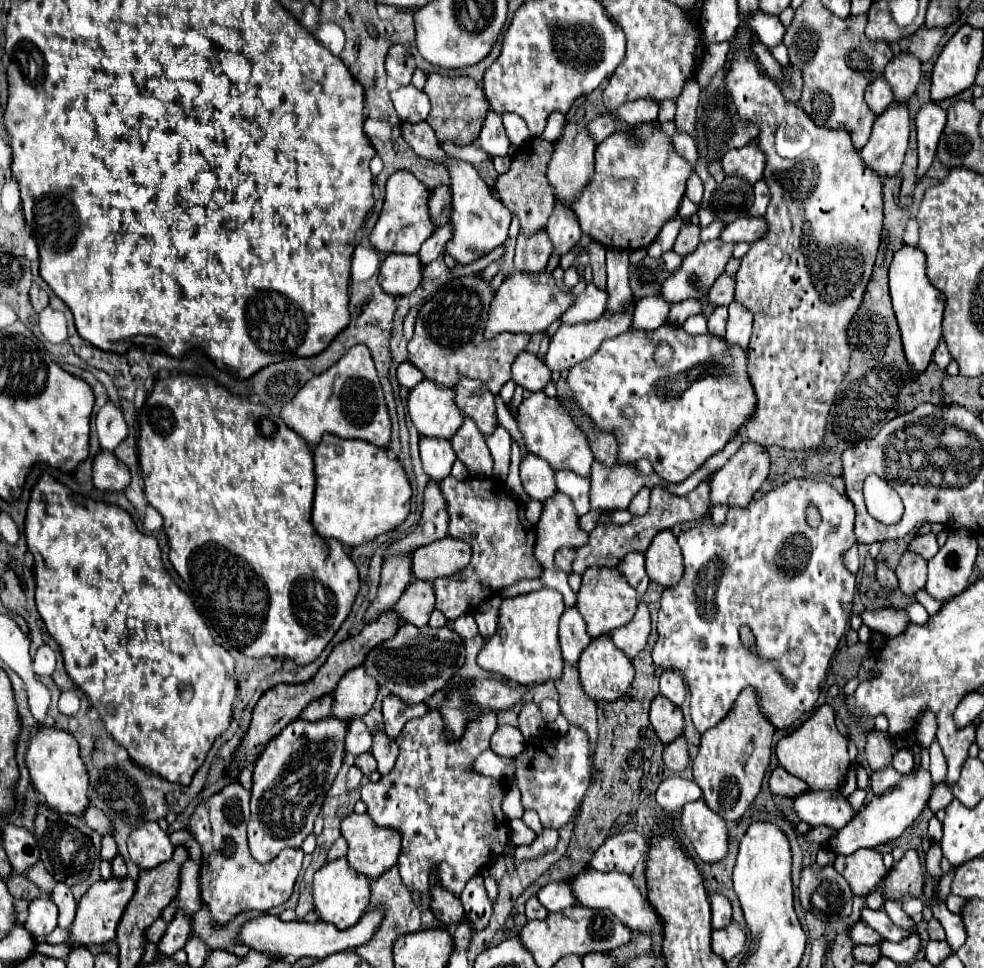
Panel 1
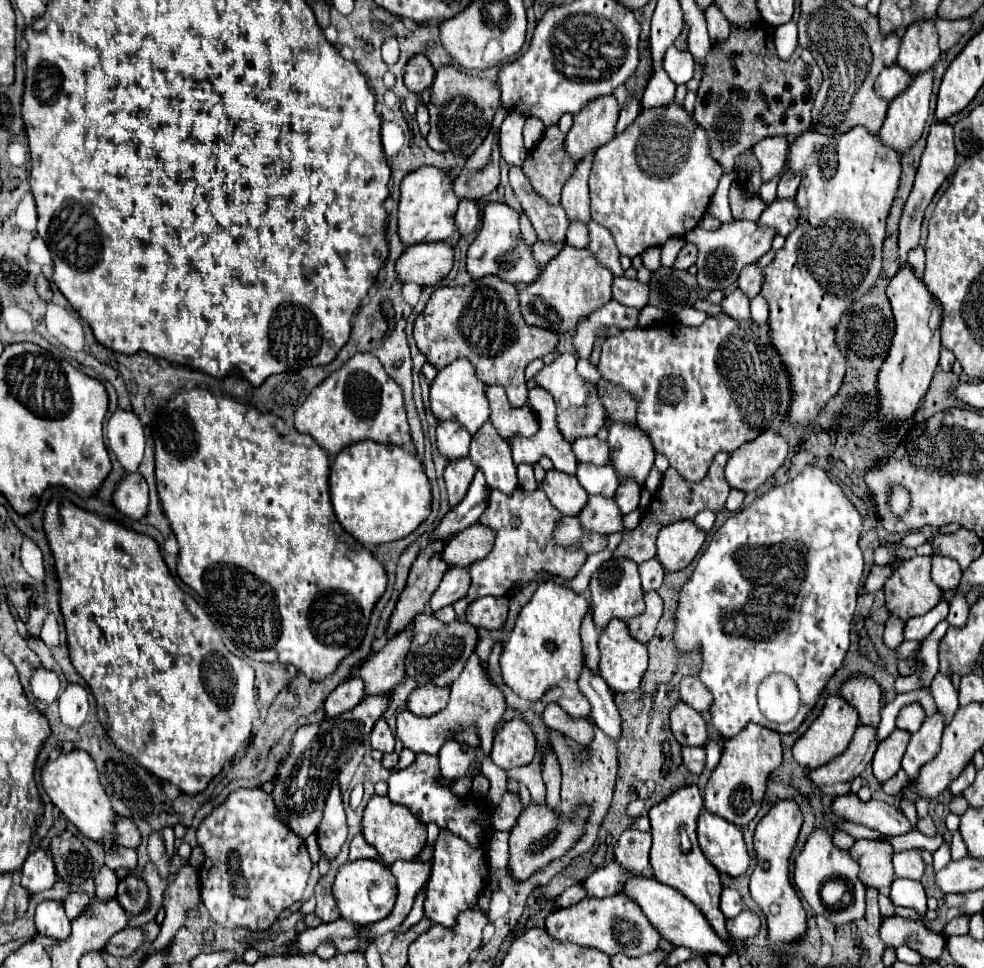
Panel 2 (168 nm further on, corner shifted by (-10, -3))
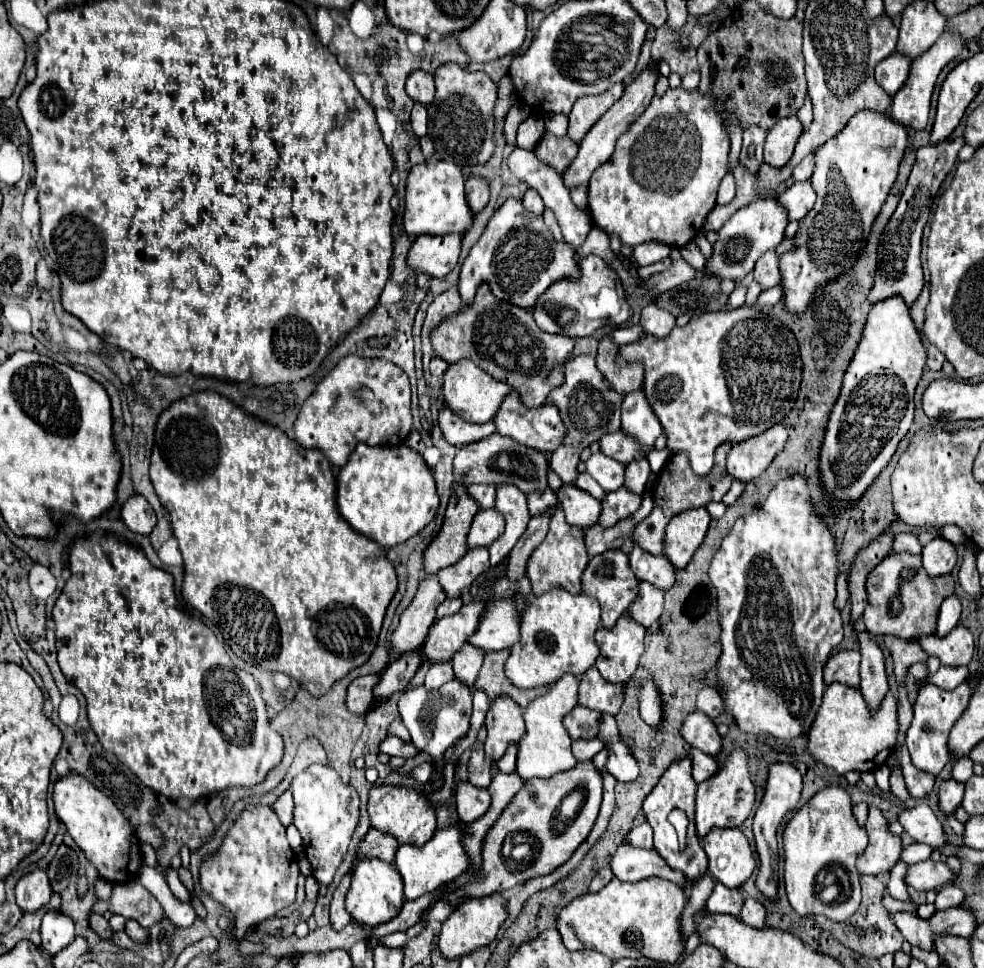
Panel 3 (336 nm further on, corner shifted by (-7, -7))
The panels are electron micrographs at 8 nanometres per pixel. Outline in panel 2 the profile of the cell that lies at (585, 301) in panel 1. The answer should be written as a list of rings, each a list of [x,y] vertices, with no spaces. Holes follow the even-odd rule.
[[[623,275],[613,279],[613,299],[625,307],[643,309],[647,305],[647,295],[649,295],[647,285],[639,283],[637,279],[627,279]]]

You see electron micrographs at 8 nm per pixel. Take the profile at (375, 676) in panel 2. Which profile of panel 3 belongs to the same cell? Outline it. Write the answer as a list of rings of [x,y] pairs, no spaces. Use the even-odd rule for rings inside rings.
[[[426,575],[420,579],[418,593],[410,607],[400,615],[400,623],[392,635],[390,659],[396,661],[400,653],[408,653],[408,649],[416,649],[422,645],[430,625],[436,621],[436,607],[440,605],[440,593],[444,601],[444,589],[436,575]]]

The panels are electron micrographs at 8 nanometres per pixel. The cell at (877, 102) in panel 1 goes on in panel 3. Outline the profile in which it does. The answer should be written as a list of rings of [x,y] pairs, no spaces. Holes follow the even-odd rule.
[[[892,53],[890,57],[886,57],[876,65],[876,81],[880,83],[880,87],[884,87],[886,93],[894,95],[906,83],[908,71],[910,59],[900,53]]]

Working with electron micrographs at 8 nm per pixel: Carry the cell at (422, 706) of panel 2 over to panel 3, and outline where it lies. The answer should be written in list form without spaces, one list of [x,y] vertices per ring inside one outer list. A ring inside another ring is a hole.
[[[434,663],[428,673],[426,673],[426,685],[428,689],[434,689],[434,687],[440,687],[444,681],[450,681],[454,677],[454,671],[452,671],[452,663]]]

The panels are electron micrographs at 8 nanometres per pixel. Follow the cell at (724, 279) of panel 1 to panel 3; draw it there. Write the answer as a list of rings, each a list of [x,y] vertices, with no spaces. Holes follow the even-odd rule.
[[[774,249],[766,251],[754,267],[754,279],[762,285],[762,289],[770,289],[780,283],[780,269],[778,269],[778,253]]]

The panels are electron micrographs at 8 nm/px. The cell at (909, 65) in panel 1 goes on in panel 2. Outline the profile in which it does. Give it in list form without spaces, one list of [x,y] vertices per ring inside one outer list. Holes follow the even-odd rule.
[[[931,19],[931,21],[919,21],[919,25],[911,25],[911,29],[907,29],[901,41],[897,65],[905,69],[911,77],[917,77],[923,71],[931,69],[939,59],[939,47],[933,23],[935,21]]]

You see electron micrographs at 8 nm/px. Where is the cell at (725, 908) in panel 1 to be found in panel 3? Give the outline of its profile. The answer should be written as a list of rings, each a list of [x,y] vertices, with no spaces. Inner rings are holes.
[[[716,883],[708,903],[706,903],[706,909],[708,913],[728,913],[728,915],[740,915],[742,911],[742,905],[744,905],[744,895],[740,889],[728,889],[720,883]]]

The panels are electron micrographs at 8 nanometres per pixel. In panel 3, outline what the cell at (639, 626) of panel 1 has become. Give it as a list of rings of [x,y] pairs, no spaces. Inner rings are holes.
[[[642,581],[636,601],[630,605],[630,615],[644,627],[650,627],[662,613],[664,589]]]

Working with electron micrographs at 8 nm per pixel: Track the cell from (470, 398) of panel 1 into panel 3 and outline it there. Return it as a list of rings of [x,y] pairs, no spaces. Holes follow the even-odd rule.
[[[512,391],[502,401],[502,407],[500,407],[498,415],[494,417],[494,423],[496,423],[496,429],[498,429],[500,435],[510,437],[510,439],[514,439],[514,441],[518,441],[522,445],[528,445],[532,449],[538,449],[538,451],[554,451],[562,443],[562,439],[566,435],[566,427],[564,427],[564,423],[560,419],[560,413],[558,413],[556,405],[544,403],[538,409],[528,409],[520,401],[520,393],[518,391]]]

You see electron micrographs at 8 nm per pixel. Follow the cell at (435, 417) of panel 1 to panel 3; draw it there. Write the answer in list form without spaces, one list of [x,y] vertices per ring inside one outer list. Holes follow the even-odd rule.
[[[462,359],[454,365],[448,367],[448,371],[444,373],[444,403],[454,409],[456,413],[460,413],[460,417],[464,417],[466,421],[472,423],[488,423],[494,419],[494,415],[500,409],[500,403],[504,401],[504,397],[512,391],[510,385],[496,381],[494,377],[488,377],[488,373],[484,369],[480,369],[476,363]]]

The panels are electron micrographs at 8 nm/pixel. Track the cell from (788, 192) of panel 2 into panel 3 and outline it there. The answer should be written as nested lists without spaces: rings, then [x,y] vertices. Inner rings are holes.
[[[812,151],[812,153],[808,153],[796,167],[794,167],[794,179],[796,181],[806,181],[806,179],[810,179],[812,177],[812,171],[814,171],[814,157],[816,157],[816,153]]]

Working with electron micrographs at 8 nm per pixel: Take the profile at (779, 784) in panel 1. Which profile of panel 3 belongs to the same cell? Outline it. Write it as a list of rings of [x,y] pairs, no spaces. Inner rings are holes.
[[[868,631],[858,635],[860,641],[860,691],[872,709],[878,709],[884,693],[888,693],[884,653]]]

